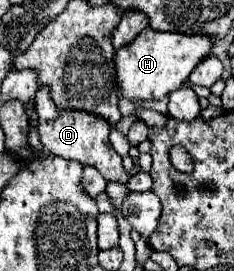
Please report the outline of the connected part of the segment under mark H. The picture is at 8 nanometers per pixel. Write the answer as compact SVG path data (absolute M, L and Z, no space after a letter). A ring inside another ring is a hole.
M146 28L136 36L134 42L120 48L114 56L118 88L126 98L164 98L170 92L184 86L190 72L200 64L200 60L210 56L212 46L212 36L188 36L178 32L158 32Z

